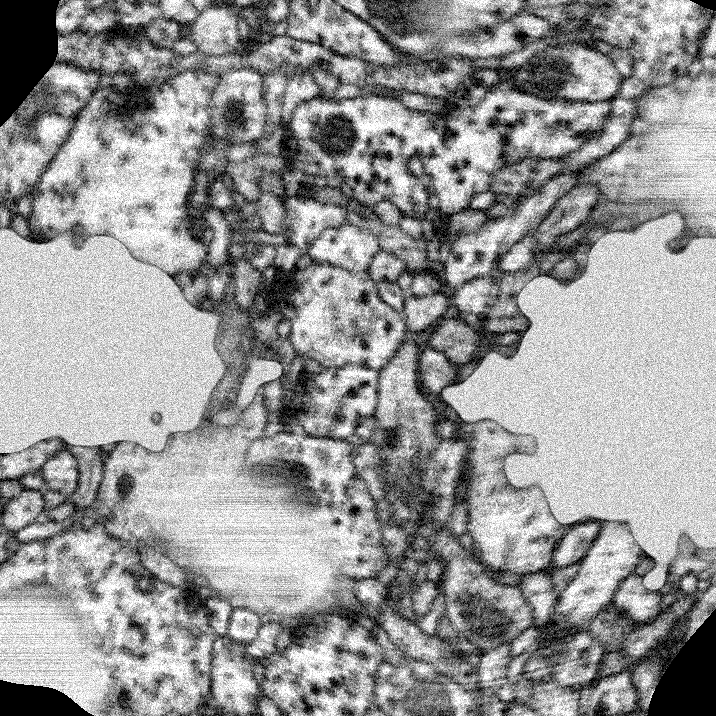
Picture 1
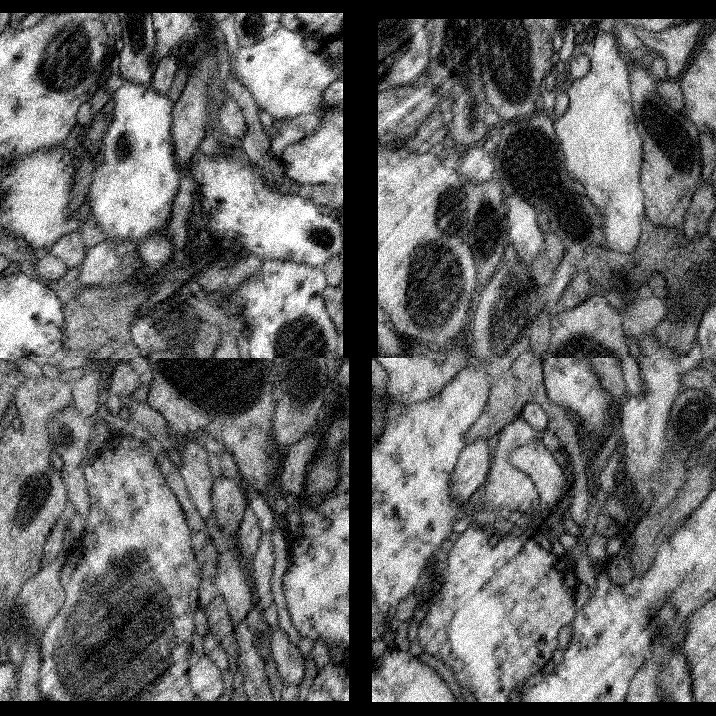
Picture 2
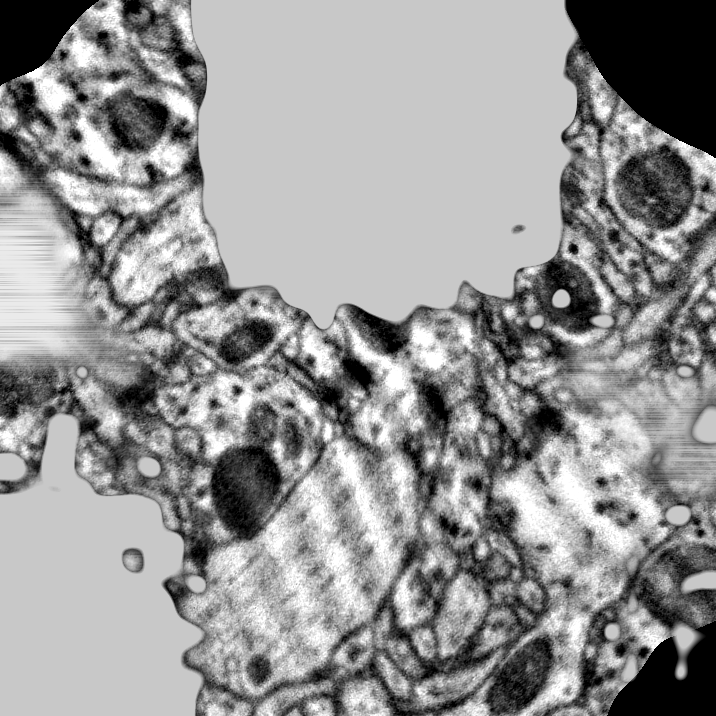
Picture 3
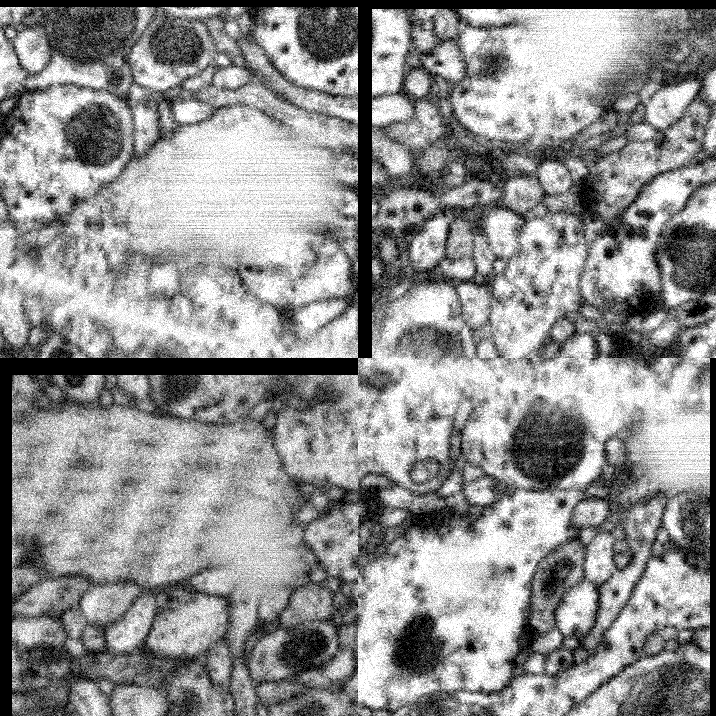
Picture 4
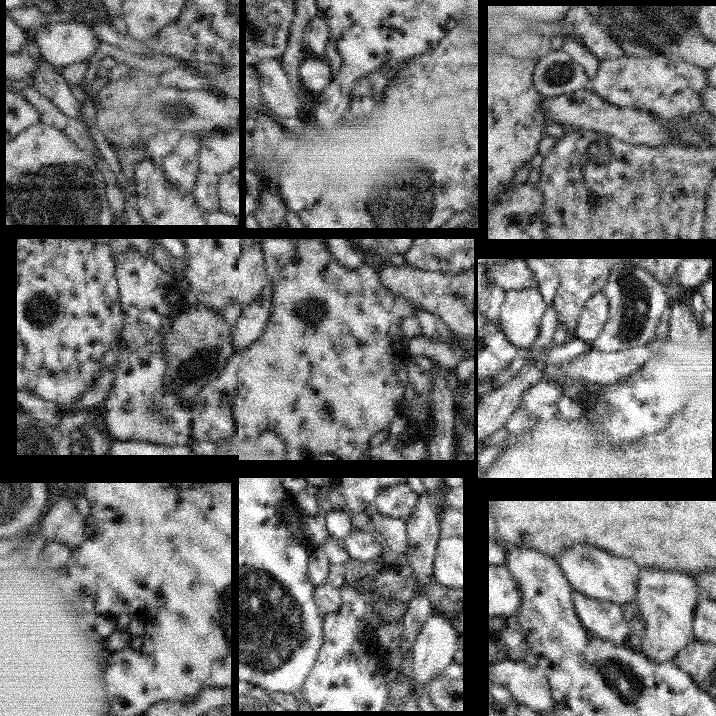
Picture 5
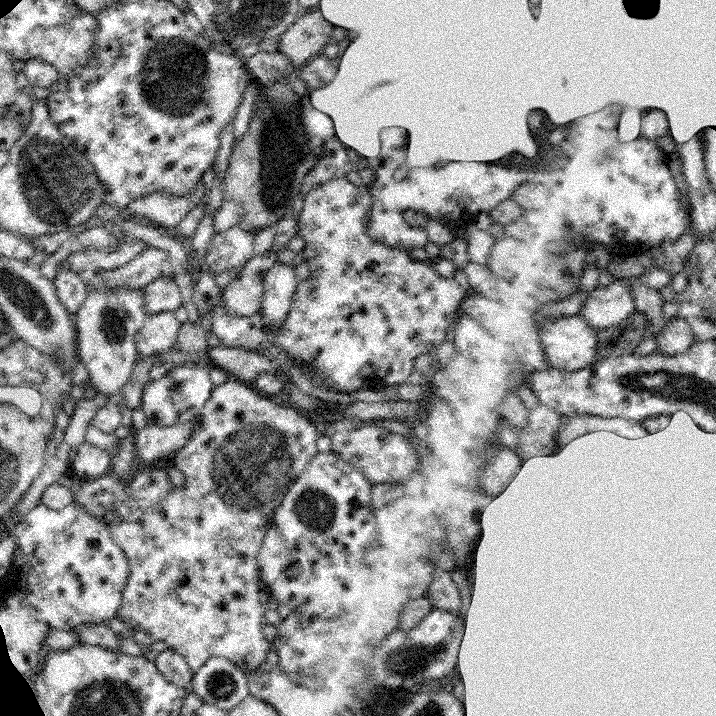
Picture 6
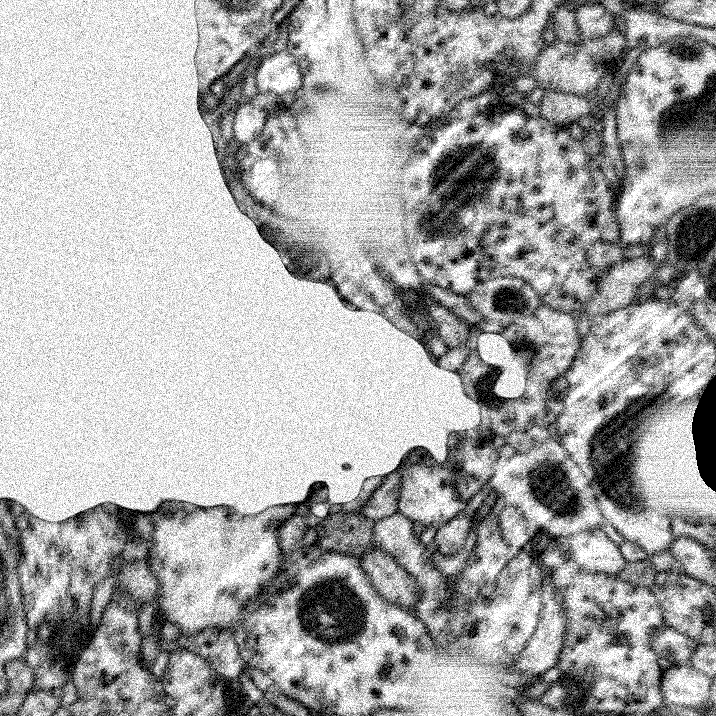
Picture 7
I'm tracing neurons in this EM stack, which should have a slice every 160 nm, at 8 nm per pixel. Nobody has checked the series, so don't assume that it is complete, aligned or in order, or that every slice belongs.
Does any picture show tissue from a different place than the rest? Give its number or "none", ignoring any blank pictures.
2

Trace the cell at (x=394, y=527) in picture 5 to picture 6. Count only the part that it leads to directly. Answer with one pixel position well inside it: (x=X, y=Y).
(x=486, y=285)

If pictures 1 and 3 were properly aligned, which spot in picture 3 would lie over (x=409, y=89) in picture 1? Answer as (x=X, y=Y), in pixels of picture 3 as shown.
(x=585, y=217)

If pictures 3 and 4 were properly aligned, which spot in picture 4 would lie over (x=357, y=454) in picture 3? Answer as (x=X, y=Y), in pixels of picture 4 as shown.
(x=284, y=457)

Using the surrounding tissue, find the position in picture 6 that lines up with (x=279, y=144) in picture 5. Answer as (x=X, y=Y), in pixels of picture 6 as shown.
(x=145, y=393)

